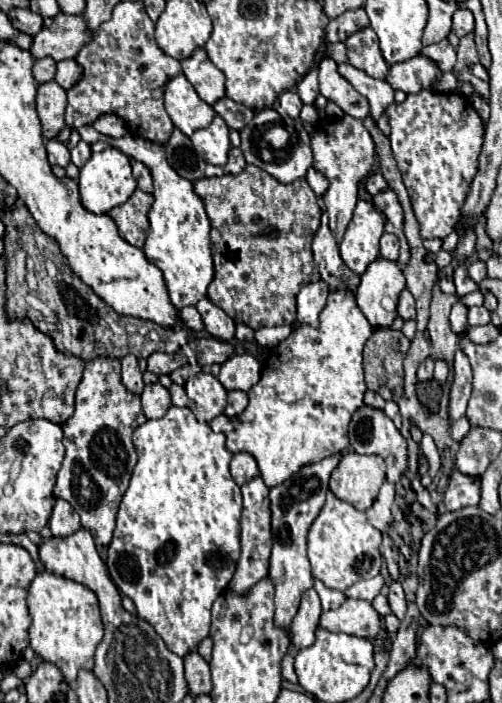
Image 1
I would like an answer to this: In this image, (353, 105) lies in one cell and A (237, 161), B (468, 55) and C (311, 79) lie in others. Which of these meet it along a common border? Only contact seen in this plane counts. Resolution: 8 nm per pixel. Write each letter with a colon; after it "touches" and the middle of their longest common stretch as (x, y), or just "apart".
A: apart
B: apart
C: touches (318, 77)

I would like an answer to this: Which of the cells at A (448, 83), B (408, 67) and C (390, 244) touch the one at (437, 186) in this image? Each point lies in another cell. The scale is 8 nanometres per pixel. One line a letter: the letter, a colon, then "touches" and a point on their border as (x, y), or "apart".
A: touches (442, 92)
B: touches (419, 90)
C: apart

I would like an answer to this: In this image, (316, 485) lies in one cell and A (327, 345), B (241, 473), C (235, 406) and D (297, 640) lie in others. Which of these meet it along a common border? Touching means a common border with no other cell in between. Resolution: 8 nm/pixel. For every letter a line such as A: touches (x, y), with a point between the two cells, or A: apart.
A: touches (304, 466)
B: apart
C: apart
D: touches (297, 609)

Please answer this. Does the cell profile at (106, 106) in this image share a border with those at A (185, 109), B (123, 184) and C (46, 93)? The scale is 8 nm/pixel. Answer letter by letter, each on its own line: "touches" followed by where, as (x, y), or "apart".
A: touches (163, 100)
B: apart
C: touches (65, 108)

